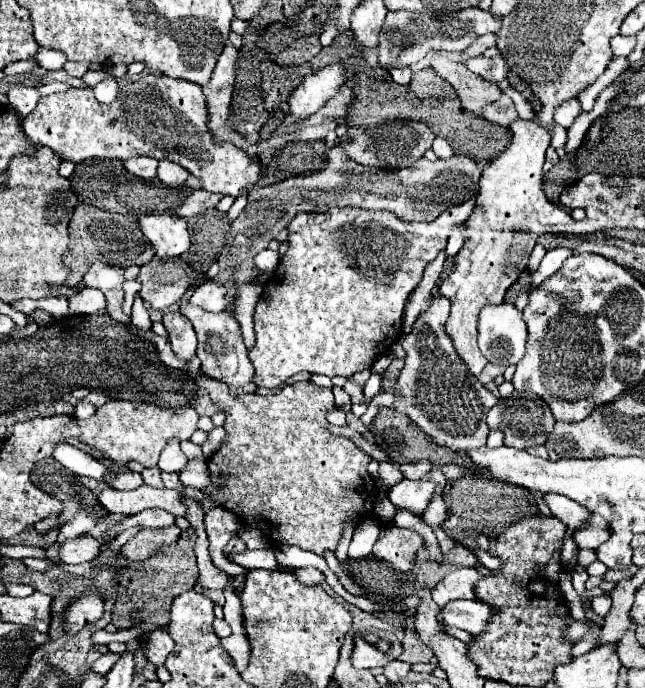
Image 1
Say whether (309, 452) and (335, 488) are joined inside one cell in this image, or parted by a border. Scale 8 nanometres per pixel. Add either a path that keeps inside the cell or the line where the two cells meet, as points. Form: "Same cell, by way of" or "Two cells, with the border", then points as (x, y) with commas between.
Same cell, by way of (330, 483)

